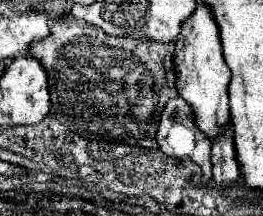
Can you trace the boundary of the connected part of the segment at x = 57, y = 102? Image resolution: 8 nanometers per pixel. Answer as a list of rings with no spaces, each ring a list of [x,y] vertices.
[[[75,17],[54,20],[51,23],[51,35],[43,41],[31,43],[31,55],[37,57],[49,73],[53,113],[61,123],[69,127],[69,131],[77,131],[85,139],[139,145],[151,149],[157,149],[155,129],[159,123],[159,115],[165,103],[171,97],[177,97],[173,51],[175,51],[175,43],[155,43],[147,39],[113,37],[107,35],[101,27],[93,27],[91,23],[83,23],[83,19],[75,19]]]

